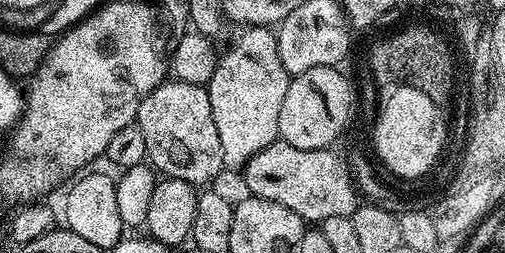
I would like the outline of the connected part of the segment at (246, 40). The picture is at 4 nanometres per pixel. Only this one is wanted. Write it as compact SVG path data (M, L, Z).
M246 26L230 44L230 49L217 57L208 91L212 102L212 118L216 118L216 131L220 134L222 162L227 169L241 169L255 153L267 148L279 139L280 106L284 106L284 94L288 94L291 77L284 70L278 57L278 37L269 27Z

